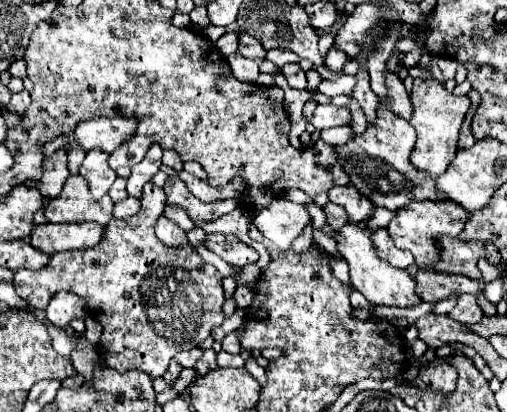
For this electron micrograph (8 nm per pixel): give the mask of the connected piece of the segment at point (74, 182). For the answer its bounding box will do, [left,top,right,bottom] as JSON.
[44,175,114,225]

